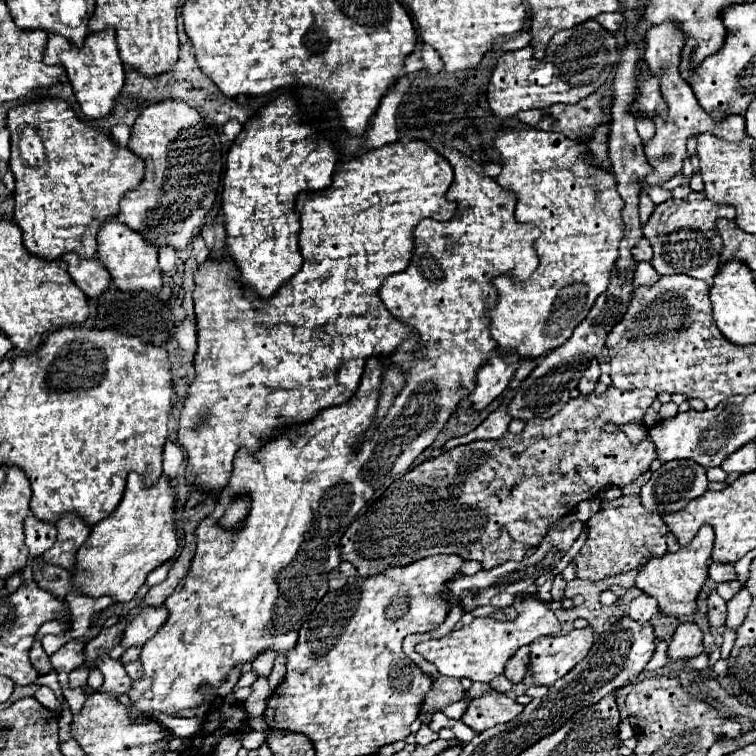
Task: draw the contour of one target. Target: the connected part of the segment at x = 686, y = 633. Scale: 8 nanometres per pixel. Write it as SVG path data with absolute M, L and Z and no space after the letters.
M682 623L674 633L666 655L672 661L688 661L692 657L698 657L702 651L704 645L702 645L700 627L696 623Z

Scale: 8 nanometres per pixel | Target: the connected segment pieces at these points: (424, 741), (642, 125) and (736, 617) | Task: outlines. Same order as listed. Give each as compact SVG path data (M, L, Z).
M422 725L420 731L416 733L416 745L428 745L438 739L438 733L434 733L428 725Z
M636 121L636 127L638 127L638 135L642 137L642 141L648 141L648 139L652 139L654 137L654 131L656 131L656 127L654 127L654 123L652 121Z
M744 587L732 601L728 601L728 619L726 619L728 629L738 631L738 627L742 625L746 613L748 613L748 605L750 605L750 593Z

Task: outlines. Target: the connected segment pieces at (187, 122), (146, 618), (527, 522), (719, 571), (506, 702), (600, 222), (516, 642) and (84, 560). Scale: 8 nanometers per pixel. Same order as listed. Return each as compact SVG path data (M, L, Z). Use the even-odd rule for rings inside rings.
M162 101L146 107L138 115L132 125L128 147L144 159L146 175L140 187L124 193L124 199L120 201L120 219L156 247L172 245L174 249L186 249L200 233L204 217L216 199L216 189L222 173L222 151L216 129L208 125L192 105L184 101Z
M146 605L140 613L140 617L136 617L136 621L130 621L126 631L124 631L124 639L122 639L122 647L134 647L134 645L144 645L150 637L156 635L156 631L160 629L160 625L164 625L164 621L168 619L168 609L164 609L164 605L160 607L152 607Z
M616 387L600 395L580 395L578 399L570 399L554 417L526 423L524 431L518 435L506 433L496 441L472 441L420 463L416 469L396 479L382 497L346 529L340 541L342 561L350 561L360 577L372 577L388 567L404 567L430 555L474 559L484 569L492 569L510 559L522 561L528 549L540 545L548 527L564 515L570 515L580 501L598 495L608 485L626 487L648 471L650 463L656 459L652 441L644 439L640 445L632 445L622 431L606 433L604 425L614 423L620 427L628 421L642 421L654 399L656 391L652 389L620 391Z
M712 563L710 565L710 579L714 579L716 583L726 583L726 581L734 581L736 579L736 571L734 565L724 565L724 563Z
M490 691L490 693L484 693L478 699L472 699L468 703L468 709L464 711L462 721L470 729L482 733L494 725L512 721L516 715L522 713L522 709L524 707L520 703L516 703L514 699L510 699L502 693Z
M500 131L496 135L496 149L502 157L502 173L496 181L518 197L516 219L520 223L534 223L542 233L534 241L540 265L526 279L496 279L496 303L488 305L490 333L498 343L500 353L516 353L520 359L536 359L566 343L592 309L598 295L604 293L612 277L612 265L618 259L618 243L624 235L622 207L624 201L616 191L614 175L592 165L590 153L584 143L570 141L562 133L546 131Z
M524 599L516 601L514 609L518 611L518 617L514 621L500 621L496 617L476 617L470 625L464 625L462 629L454 629L442 639L430 639L416 645L416 651L430 663L438 667L438 671L446 677L456 679L472 679L490 683L496 675L504 673L506 663L514 657L516 649L522 645L528 645L540 637L552 637L560 633L560 623L554 615L554 611L540 599Z
M128 473L126 491L124 491L120 505L116 507L116 511L110 517L102 519L100 523L96 523L92 527L88 541L78 549L78 555L76 555L78 563L76 563L74 577L72 577L74 587L78 587L84 595L94 597L94 599L98 599L102 595L110 595L118 603L130 601L136 595L136 591L144 585L148 573L152 573L162 563L170 561L178 551L174 511L176 511L176 493L174 493L170 481L164 475L154 485L148 487L144 483L144 477L140 477L138 473Z

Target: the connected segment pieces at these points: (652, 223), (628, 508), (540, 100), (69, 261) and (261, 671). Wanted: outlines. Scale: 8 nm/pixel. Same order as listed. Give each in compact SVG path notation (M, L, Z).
M690 193L684 199L668 199L660 203L650 221L646 223L644 237L654 249L652 265L658 275L688 275L696 279L712 279L720 269L720 249L722 241L716 229L716 219L734 219L734 209L730 205L716 205L704 193Z
M624 495L616 501L608 501L602 507L602 511L598 511L596 515L590 517L590 521L586 525L588 525L588 541L584 543L580 553L572 559L572 563L576 565L576 577L580 577L580 579L602 581L602 579L612 577L612 575L620 575L620 573L626 573L626 571L632 571L632 569L640 569L642 563L646 563L654 555L660 557L660 555L666 553L668 527L664 525L660 513L652 513L650 509L642 507L640 495Z
M592 19L574 29L558 31L546 49L544 61L534 59L532 47L504 53L496 63L486 97L496 117L514 117L518 111L544 109L554 103L574 105L608 81L616 61L616 39Z
M64 253L62 259L68 265L68 273L72 281L90 297L98 297L110 283L110 273L98 259L82 259L76 253Z
M272 649L260 653L260 657L256 657L256 661L252 661L252 669L254 669L258 675L270 675L272 663L274 663L276 657L278 657L278 653L272 653Z

